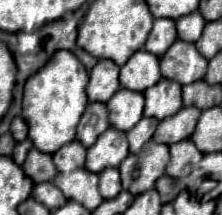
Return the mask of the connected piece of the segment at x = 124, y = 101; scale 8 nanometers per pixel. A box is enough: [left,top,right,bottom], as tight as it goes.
[107,89,143,131]

